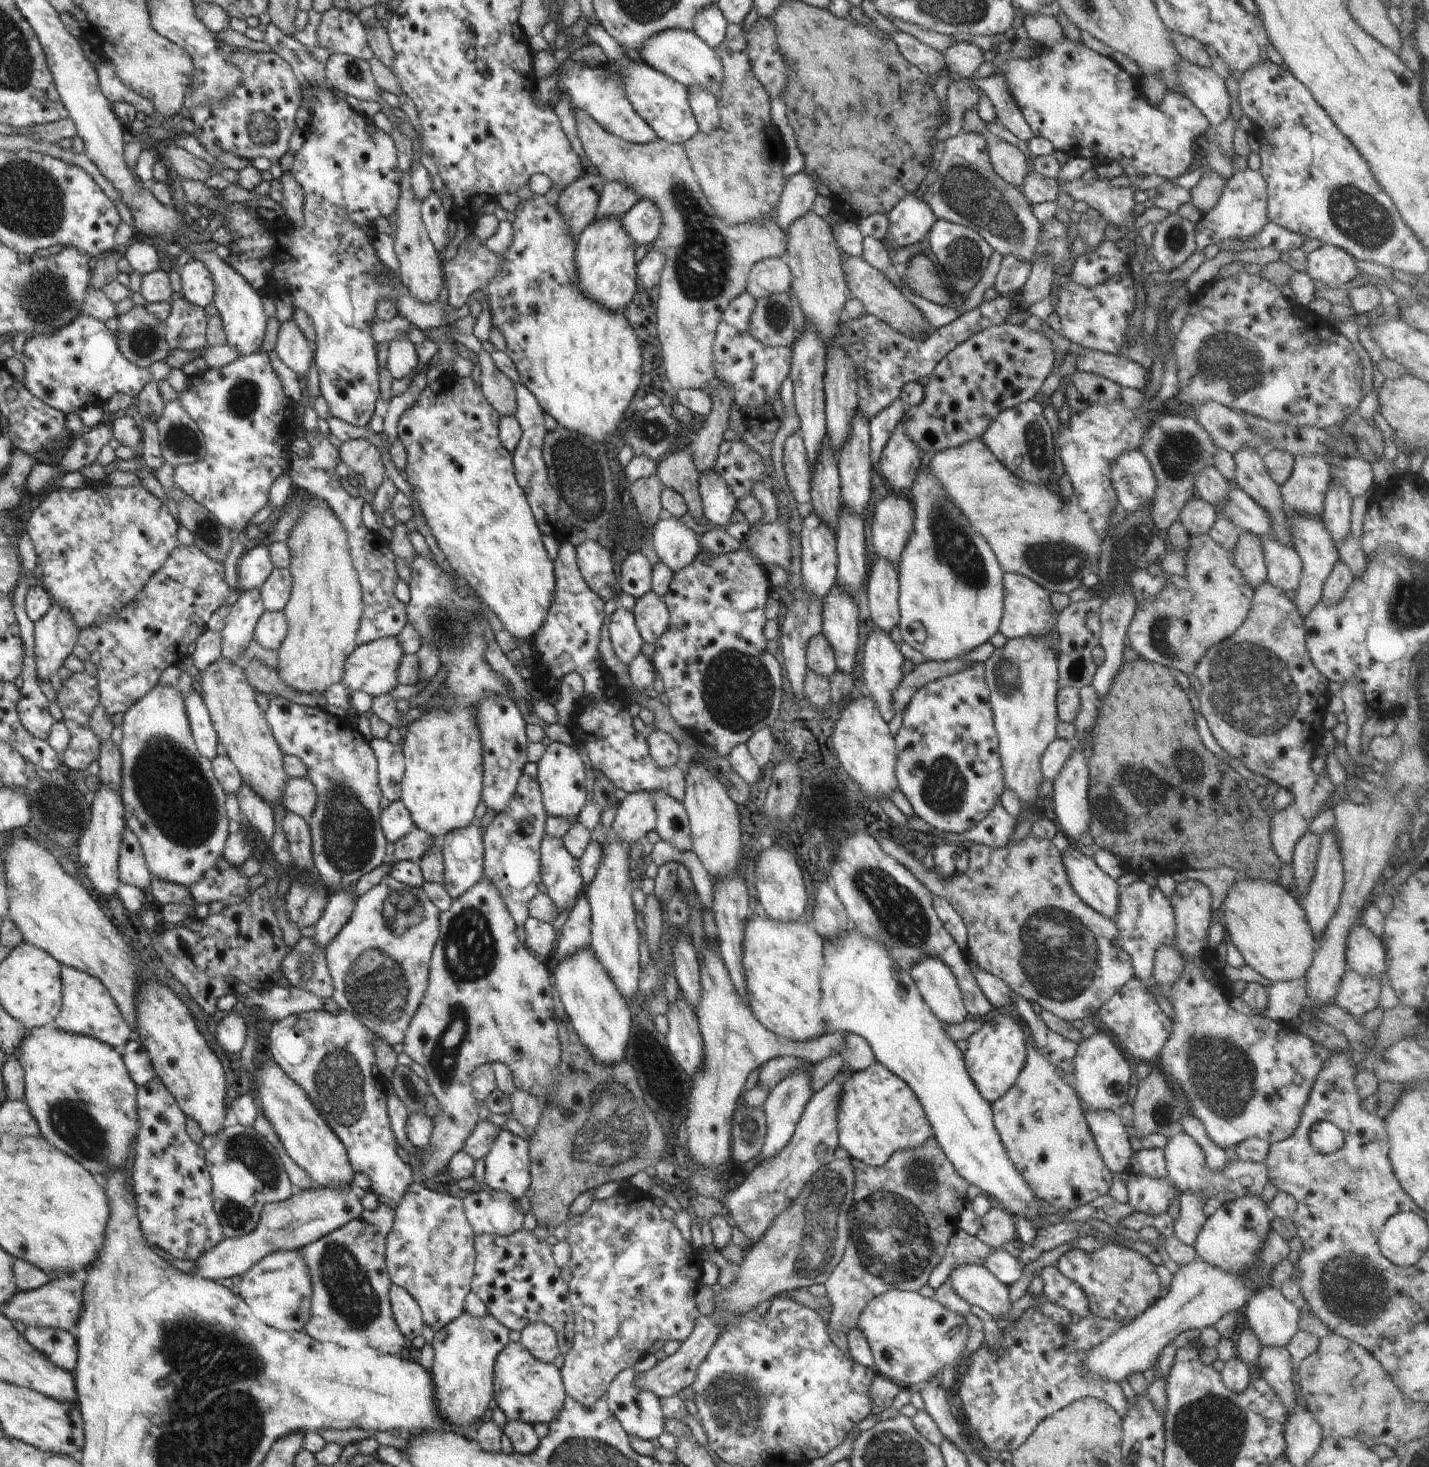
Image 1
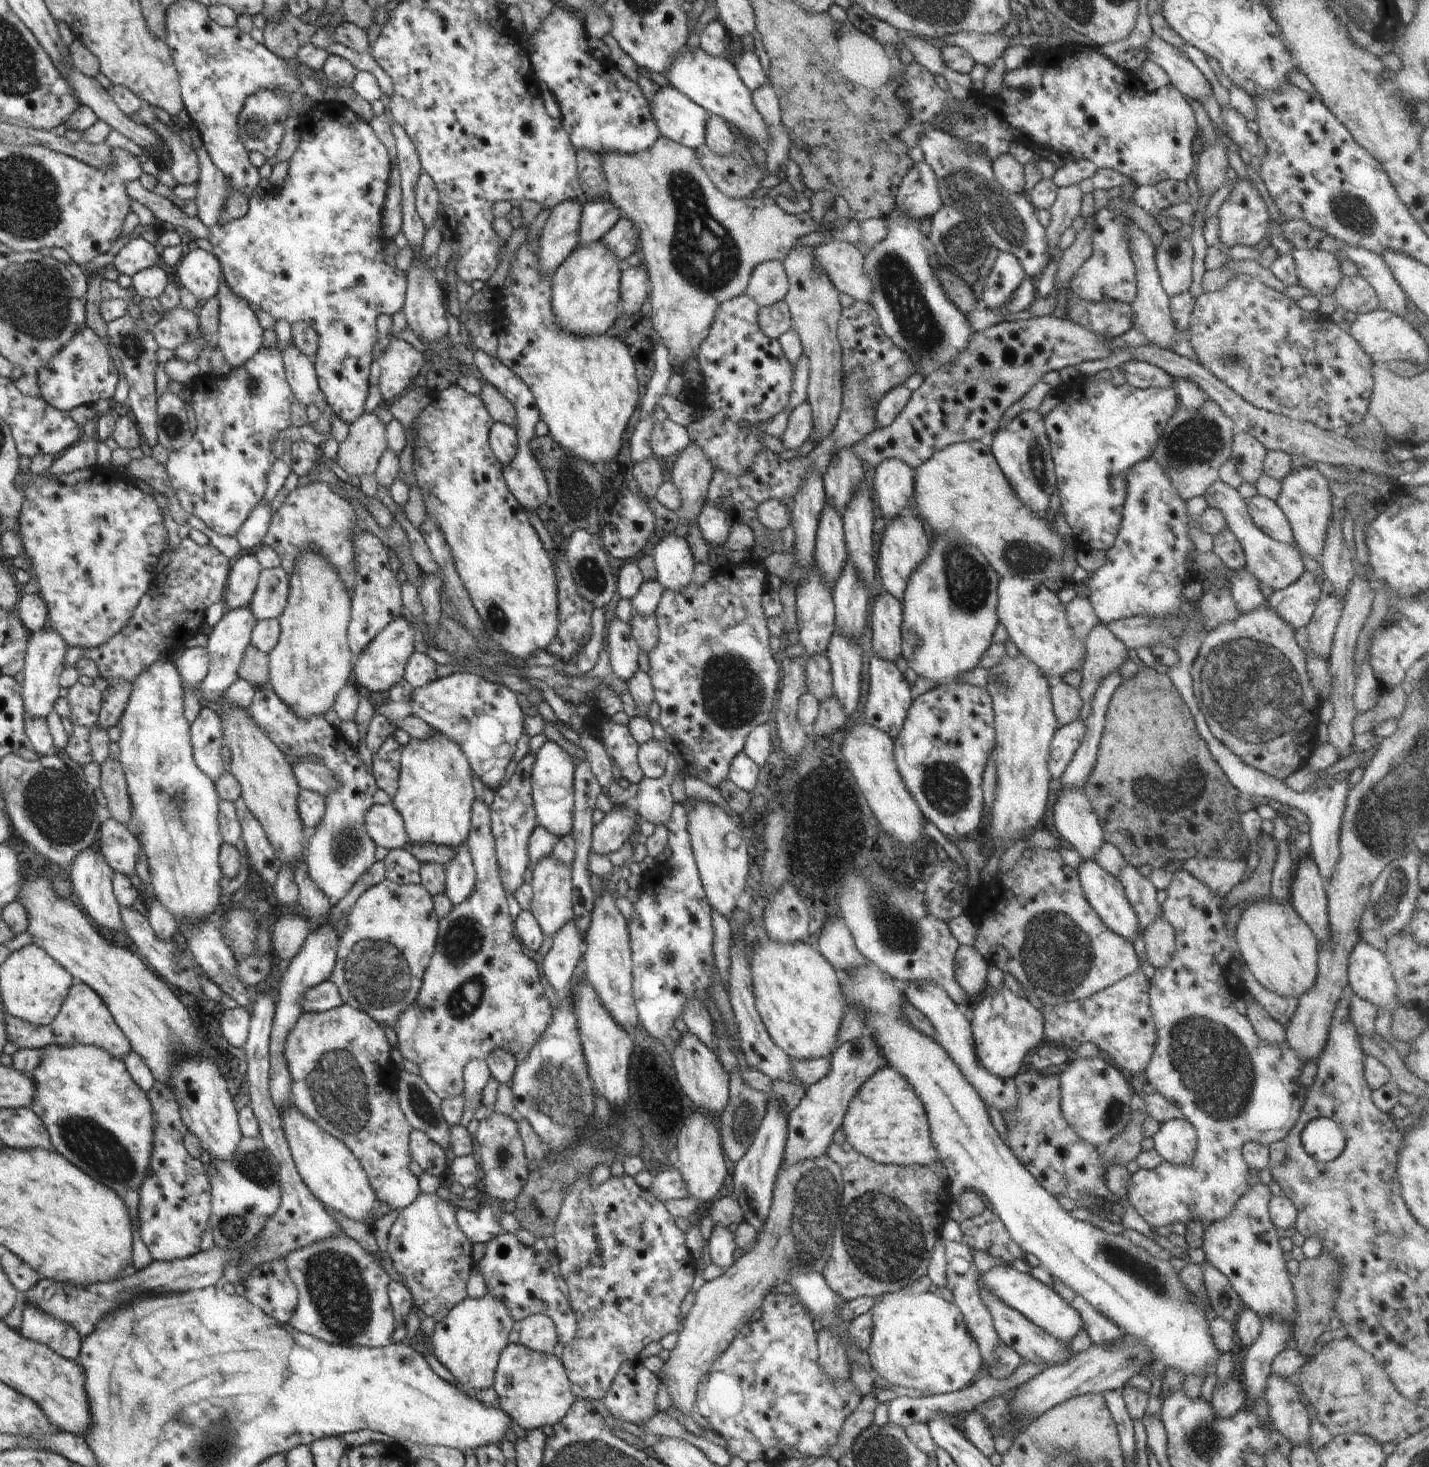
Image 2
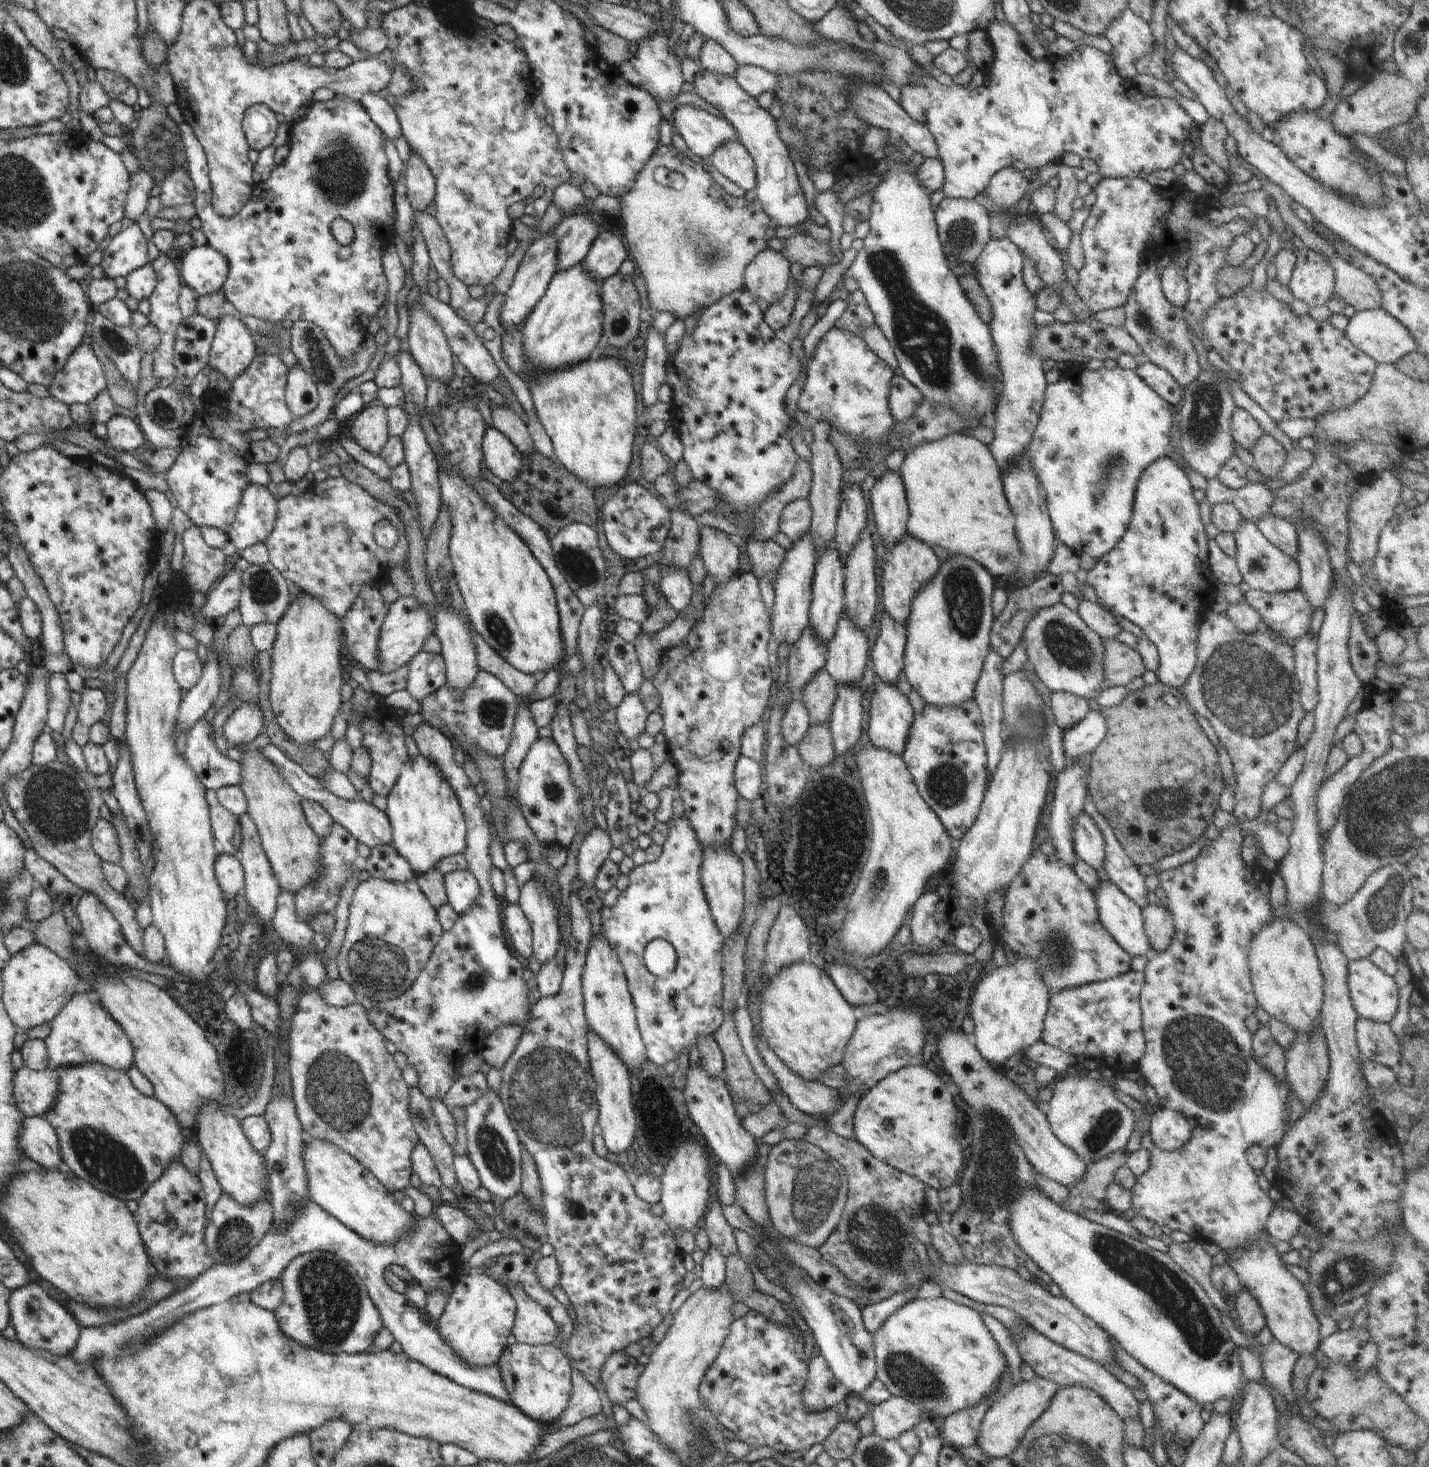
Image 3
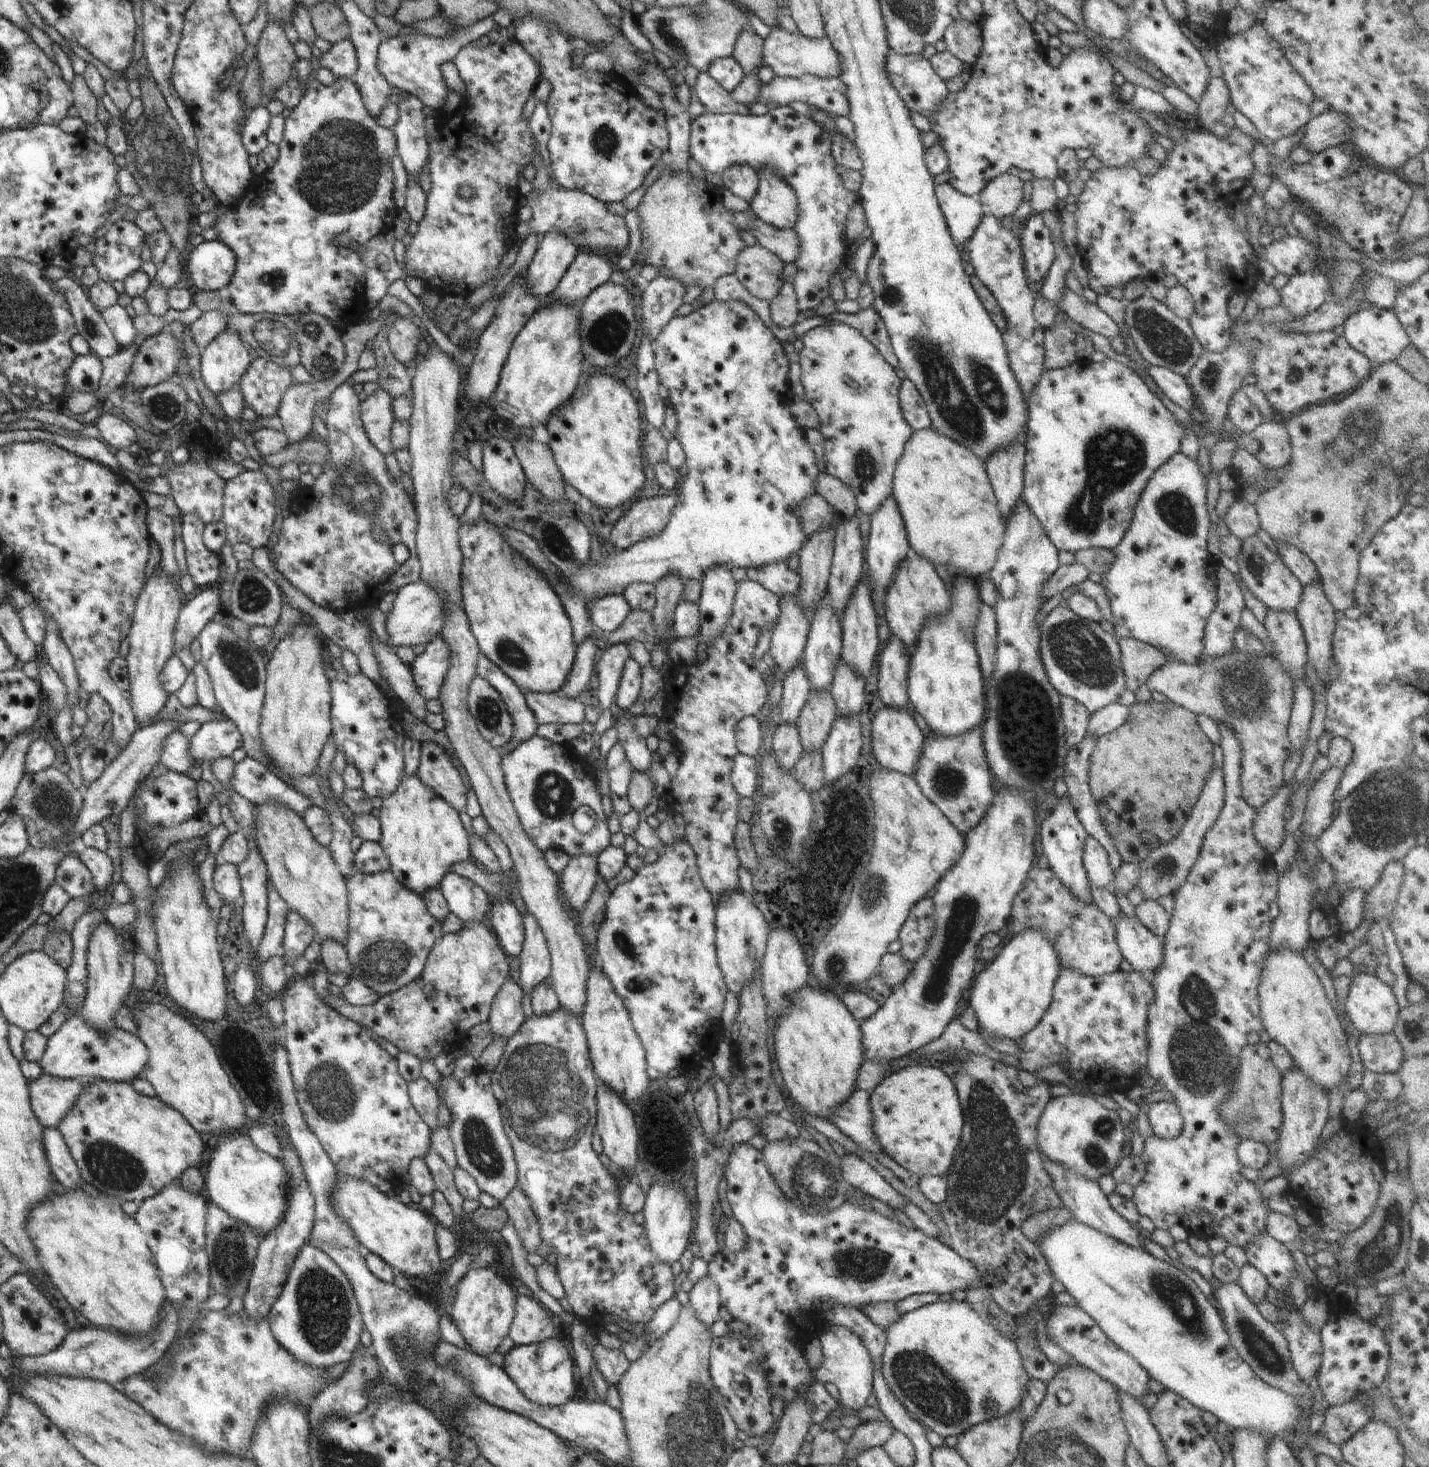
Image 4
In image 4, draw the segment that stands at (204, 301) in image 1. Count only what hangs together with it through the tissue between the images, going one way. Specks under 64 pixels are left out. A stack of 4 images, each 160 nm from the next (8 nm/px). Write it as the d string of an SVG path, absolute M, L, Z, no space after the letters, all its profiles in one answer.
M220 240L199 244L183 261L199 291L220 291L230 284L236 270L234 252Z

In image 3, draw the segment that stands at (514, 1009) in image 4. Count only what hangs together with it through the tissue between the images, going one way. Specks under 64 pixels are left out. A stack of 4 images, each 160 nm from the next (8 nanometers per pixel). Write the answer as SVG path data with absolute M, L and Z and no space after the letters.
M504 1025L497 1028L483 1042L484 1050L481 1051L484 1062L491 1067L500 1069L516 1050L522 1034L519 1025Z

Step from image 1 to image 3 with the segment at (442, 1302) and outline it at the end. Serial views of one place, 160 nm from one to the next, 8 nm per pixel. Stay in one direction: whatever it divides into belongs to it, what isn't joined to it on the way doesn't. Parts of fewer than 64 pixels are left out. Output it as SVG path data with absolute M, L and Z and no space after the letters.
M306 1199L294 1213L294 1216L283 1229L270 1225L258 1244L246 1253L246 1256L234 1264L214 1264L207 1268L189 1285L178 1290L172 1296L157 1302L146 1312L135 1317L108 1323L101 1327L82 1327L76 1348L70 1354L73 1359L92 1364L98 1357L115 1357L128 1345L133 1345L147 1337L147 1332L159 1331L167 1328L175 1320L194 1312L196 1309L206 1308L227 1301L241 1292L250 1292L263 1282L278 1279L286 1265L298 1255L314 1251L327 1252L344 1259L361 1277L366 1285L369 1297L381 1314L384 1327L388 1328L396 1342L410 1358L430 1370L457 1382L473 1391L493 1396L495 1399L510 1403L497 1365L474 1367L465 1363L454 1354L451 1346L437 1333L437 1329L430 1326L430 1319L404 1295L393 1291L385 1281L383 1275L390 1264L398 1264L410 1272L415 1284L428 1295L441 1289L448 1298L456 1282L457 1266L460 1260L460 1248L452 1237L444 1230L437 1219L434 1210L429 1216L422 1217L414 1213L411 1230L403 1239L395 1243L375 1243L362 1238L338 1219L322 1210L312 1199Z

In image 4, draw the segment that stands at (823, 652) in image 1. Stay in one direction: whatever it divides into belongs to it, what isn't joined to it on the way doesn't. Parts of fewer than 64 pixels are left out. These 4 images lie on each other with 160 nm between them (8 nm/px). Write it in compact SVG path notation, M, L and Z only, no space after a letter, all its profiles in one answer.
M811 690L796 724L804 752L821 752L836 718L831 692Z

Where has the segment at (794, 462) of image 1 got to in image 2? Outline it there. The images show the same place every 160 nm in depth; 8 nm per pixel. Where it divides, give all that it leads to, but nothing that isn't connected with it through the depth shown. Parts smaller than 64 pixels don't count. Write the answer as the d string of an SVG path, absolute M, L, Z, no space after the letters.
M805 401L789 414L788 425L781 438L785 450L798 450L808 440L812 430L812 409Z

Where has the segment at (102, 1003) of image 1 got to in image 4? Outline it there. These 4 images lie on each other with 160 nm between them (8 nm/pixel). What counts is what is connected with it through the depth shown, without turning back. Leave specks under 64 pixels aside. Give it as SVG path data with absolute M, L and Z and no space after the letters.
M74 1014L62 1024L62 1027L48 1038L40 1067L44 1074L60 1079L92 1080L100 1078L112 1082L126 1082L140 1078L144 1066L148 1063L148 1048L136 1035L120 1028L112 1032L96 1032L90 1024L84 1022L82 1014Z

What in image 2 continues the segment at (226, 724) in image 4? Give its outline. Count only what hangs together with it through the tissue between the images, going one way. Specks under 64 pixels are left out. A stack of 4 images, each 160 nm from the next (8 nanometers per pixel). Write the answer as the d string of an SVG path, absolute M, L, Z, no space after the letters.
M270 687L255 688L255 692L252 704L246 710L257 727L262 728L287 758L314 758L316 763L328 767L339 780L339 785L325 796L324 816L306 840L305 863L313 883L328 898L342 900L354 883L376 862L374 852L377 844L369 837L365 819L368 809L375 804L372 797L378 788L374 775L371 768L362 763L357 749L339 735L324 715L301 719Z

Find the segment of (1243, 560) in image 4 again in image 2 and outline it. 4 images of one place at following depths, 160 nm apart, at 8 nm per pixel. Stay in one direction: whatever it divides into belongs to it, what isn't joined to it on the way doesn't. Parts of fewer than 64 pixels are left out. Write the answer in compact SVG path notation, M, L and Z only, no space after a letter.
M1218 479L1206 488L1203 497L1208 507L1218 509L1224 515L1227 527L1234 533L1234 536L1236 536L1244 549L1245 567L1255 579L1278 591L1295 583L1302 576L1305 569L1300 553L1294 546L1282 544L1264 534L1252 522L1245 499L1242 498L1235 488Z

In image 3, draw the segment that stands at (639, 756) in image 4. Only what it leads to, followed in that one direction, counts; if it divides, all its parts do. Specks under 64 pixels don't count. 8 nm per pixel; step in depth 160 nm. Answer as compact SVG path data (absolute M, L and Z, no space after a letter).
M638 693L627 694L616 707L618 726L631 746L637 747L638 735L645 731L648 715Z

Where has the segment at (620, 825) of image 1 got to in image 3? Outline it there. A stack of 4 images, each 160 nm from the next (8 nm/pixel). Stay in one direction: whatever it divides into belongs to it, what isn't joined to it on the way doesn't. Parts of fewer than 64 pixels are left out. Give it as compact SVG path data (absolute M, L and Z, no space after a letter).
M595 826L584 838L578 852L577 878L594 887L601 864L608 859L612 842L606 831Z

